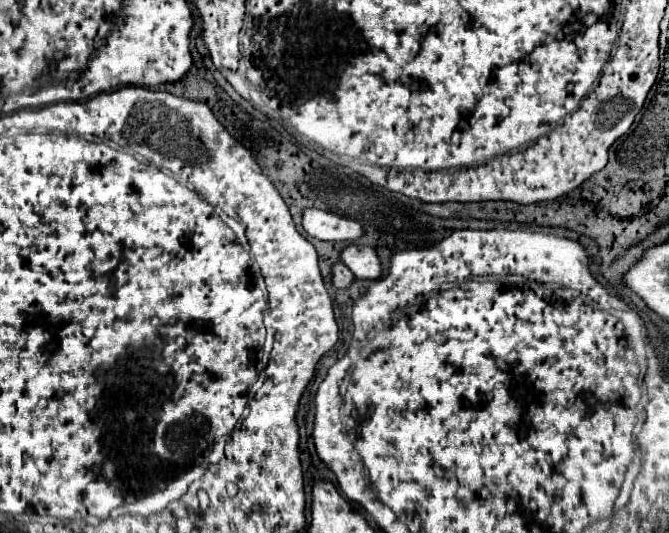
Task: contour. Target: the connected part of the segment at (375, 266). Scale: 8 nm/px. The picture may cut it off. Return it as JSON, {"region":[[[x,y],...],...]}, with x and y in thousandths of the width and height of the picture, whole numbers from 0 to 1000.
{"region":[[[526,458],[511,469],[511,492],[529,510],[538,525],[565,525],[571,522],[571,492],[559,465]]]}

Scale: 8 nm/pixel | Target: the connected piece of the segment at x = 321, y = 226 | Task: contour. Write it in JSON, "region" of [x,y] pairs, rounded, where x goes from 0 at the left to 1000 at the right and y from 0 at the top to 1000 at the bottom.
{"region":[[[472,390],[454,394],[454,432],[475,447],[493,454],[529,454],[544,443],[544,428],[523,409],[508,409],[493,398],[481,398]]]}

